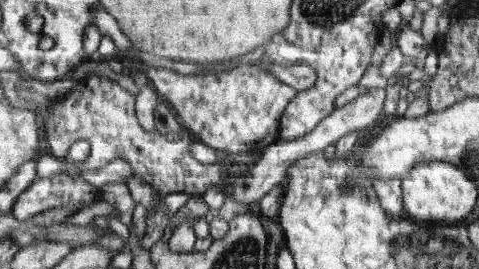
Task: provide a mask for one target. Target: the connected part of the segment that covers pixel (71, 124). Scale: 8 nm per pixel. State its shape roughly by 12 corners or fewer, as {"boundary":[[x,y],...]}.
{"boundary":[[106,76],[85,78],[44,114],[51,154],[89,143],[77,169],[118,159],[162,197],[224,182],[198,162],[188,128],[162,134]]}

